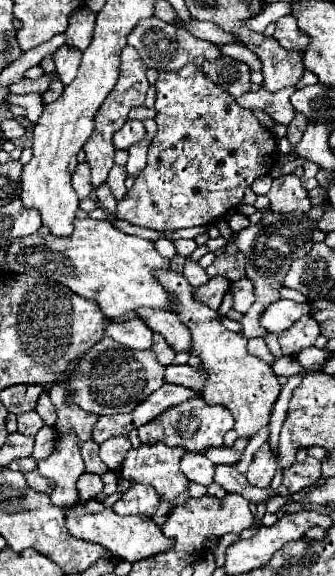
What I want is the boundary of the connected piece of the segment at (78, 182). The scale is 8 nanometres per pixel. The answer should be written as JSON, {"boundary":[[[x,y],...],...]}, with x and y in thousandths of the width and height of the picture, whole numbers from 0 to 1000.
{"boundary":[[[236,283],[224,300],[218,300],[218,328],[230,335],[236,345],[260,345],[278,332],[278,321],[266,314],[266,286],[260,283]]]}

